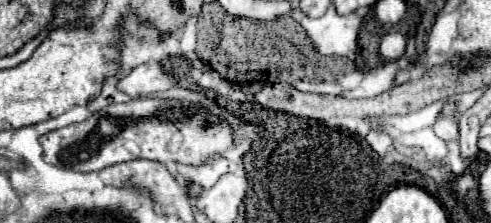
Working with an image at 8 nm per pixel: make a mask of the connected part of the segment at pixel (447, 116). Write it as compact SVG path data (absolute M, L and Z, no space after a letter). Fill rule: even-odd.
M446 102L438 120L436 120L436 124L434 124L434 132L444 140L456 140L458 138L456 110L458 110L456 102Z

